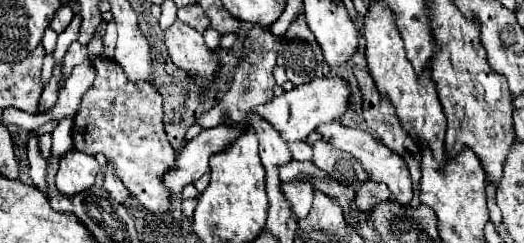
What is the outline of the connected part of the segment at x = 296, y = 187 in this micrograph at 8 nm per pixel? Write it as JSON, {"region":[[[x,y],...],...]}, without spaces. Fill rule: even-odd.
{"region":[[[286,182],[282,184],[282,192],[286,196],[286,200],[292,204],[292,210],[298,218],[304,218],[310,208],[312,208],[312,200],[314,200],[314,186],[310,186],[308,182]]]}

